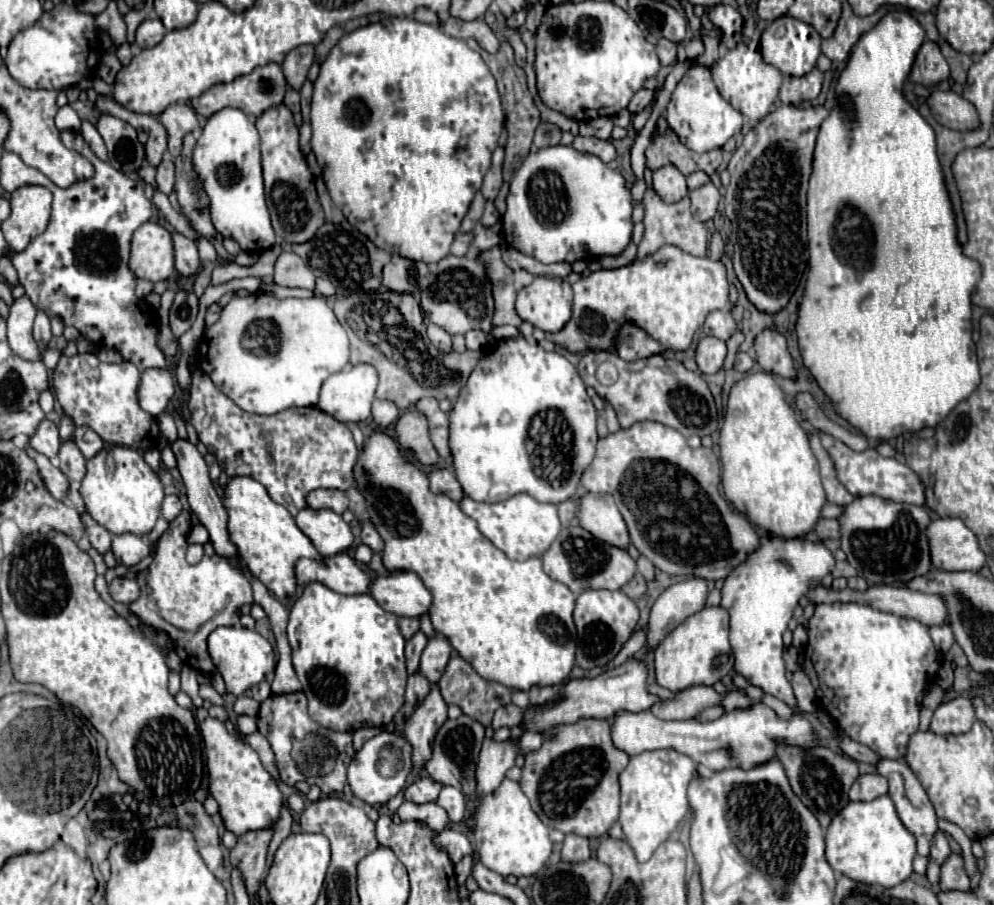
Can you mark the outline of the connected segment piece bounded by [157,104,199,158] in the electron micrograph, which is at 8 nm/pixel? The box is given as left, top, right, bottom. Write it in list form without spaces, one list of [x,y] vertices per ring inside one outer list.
[[[171,104],[161,114],[157,114],[157,120],[161,120],[161,124],[165,124],[165,130],[169,132],[169,152],[173,158],[177,158],[181,152],[183,136],[187,132],[199,130],[197,116],[189,104]]]

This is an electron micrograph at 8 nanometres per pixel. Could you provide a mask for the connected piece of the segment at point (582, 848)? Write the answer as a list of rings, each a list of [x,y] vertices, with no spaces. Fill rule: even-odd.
[[[567,834],[563,840],[563,852],[561,852],[561,860],[565,862],[581,862],[587,860],[591,856],[589,852],[589,840],[577,834]]]

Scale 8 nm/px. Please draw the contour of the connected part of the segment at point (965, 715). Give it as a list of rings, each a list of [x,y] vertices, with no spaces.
[[[953,698],[949,702],[943,702],[931,720],[929,730],[935,734],[963,734],[971,728],[975,720],[975,712],[969,698]]]

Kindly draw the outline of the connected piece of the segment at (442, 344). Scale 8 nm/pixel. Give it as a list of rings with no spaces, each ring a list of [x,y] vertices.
[[[427,322],[427,336],[439,352],[451,352],[451,336],[433,322]]]

